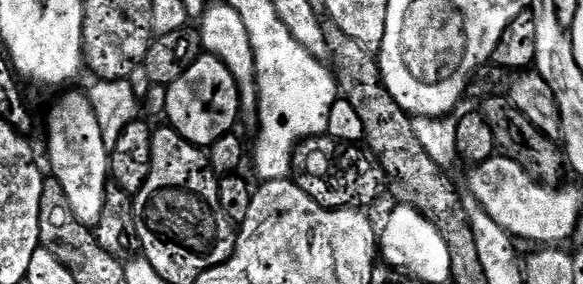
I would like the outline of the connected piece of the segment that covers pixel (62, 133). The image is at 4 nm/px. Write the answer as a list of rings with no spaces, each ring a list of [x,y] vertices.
[[[66,94],[50,110],[50,170],[49,173],[64,188],[64,196],[68,196],[68,204],[76,216],[76,220],[91,228],[97,226],[100,212],[104,212],[106,187],[111,181],[110,152],[104,146],[101,128],[96,112],[93,111],[89,97],[82,94]]]

